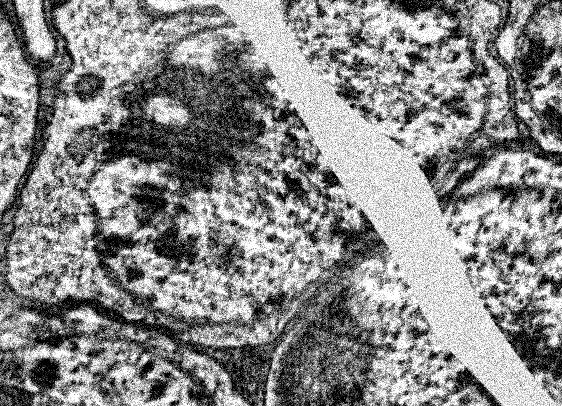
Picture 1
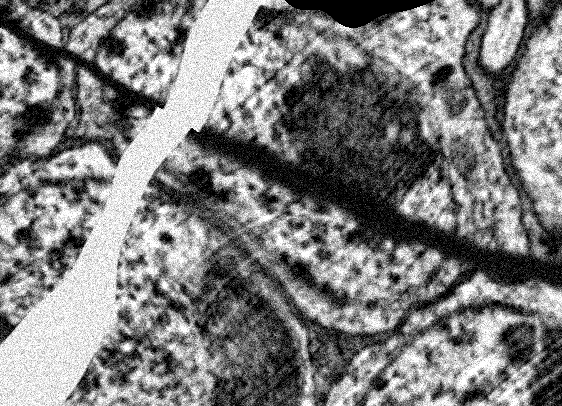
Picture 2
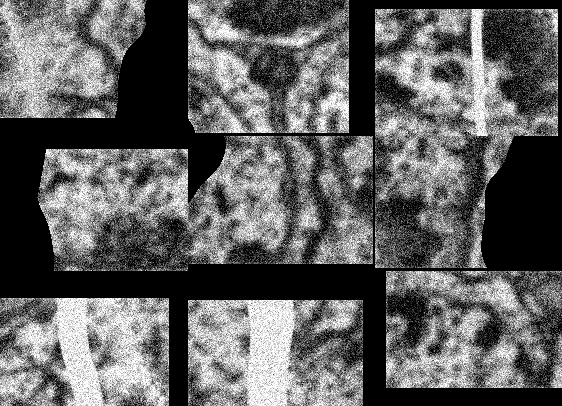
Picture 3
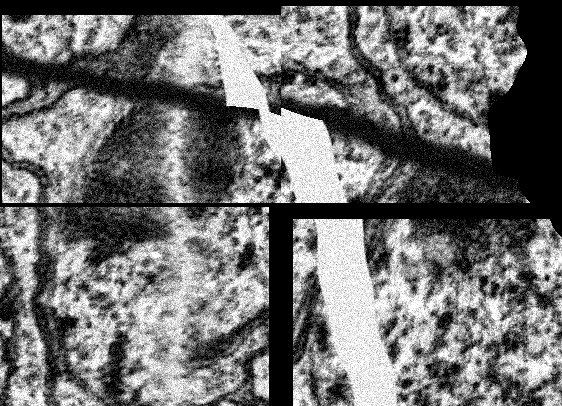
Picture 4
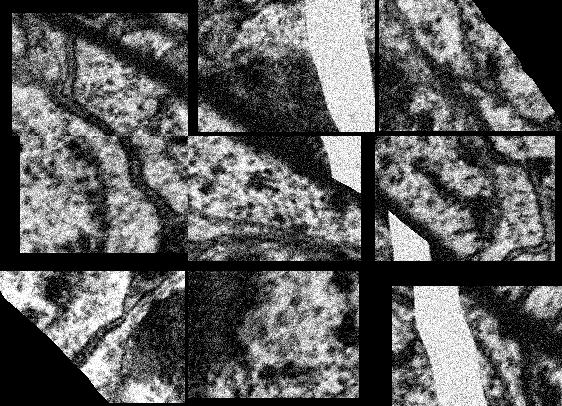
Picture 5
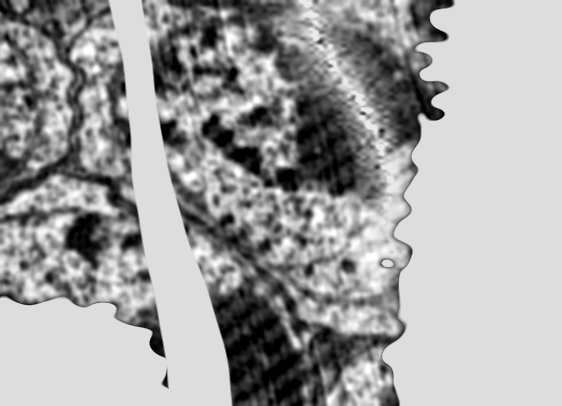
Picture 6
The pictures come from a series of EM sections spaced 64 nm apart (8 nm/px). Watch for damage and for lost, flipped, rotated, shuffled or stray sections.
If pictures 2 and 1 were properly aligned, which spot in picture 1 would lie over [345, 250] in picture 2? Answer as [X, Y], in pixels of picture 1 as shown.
[242, 273]

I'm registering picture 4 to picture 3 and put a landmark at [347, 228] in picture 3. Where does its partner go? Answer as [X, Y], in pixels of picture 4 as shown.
[327, 49]

